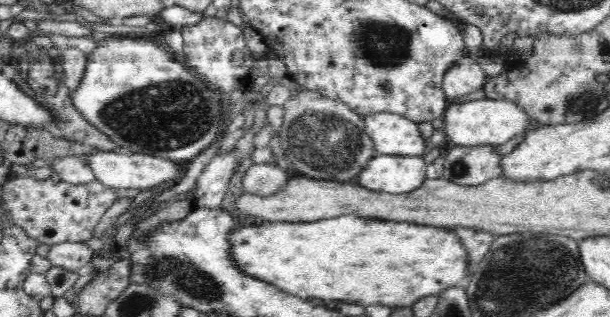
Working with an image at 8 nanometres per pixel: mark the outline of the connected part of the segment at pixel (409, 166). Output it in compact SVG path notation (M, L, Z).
M375 153L358 170L356 181L362 187L385 194L406 194L427 177L422 156Z

